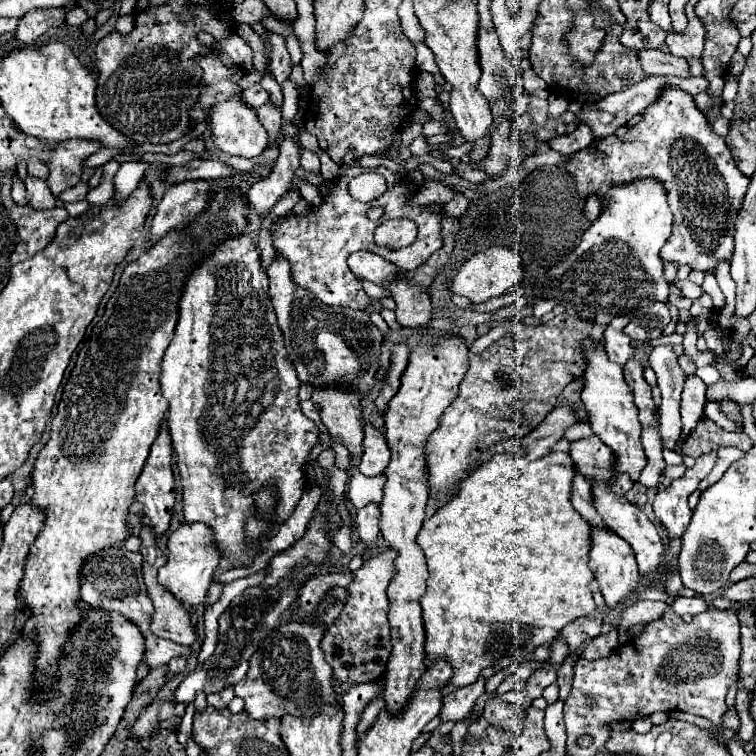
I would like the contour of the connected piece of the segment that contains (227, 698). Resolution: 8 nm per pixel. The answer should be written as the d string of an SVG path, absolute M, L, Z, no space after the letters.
M226 687L226 689L220 691L220 693L212 693L212 695L208 695L206 701L208 701L210 707L228 707L228 703L232 701L232 697L234 697L232 687Z

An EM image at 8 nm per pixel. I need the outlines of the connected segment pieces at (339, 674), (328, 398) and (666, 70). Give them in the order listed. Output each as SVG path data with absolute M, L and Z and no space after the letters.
M386 549L378 557L368 559L362 569L354 571L356 579L348 587L348 601L340 617L326 629L322 639L324 659L332 667L334 681L342 685L358 685L376 681L386 671L386 661L392 649L390 643L390 625L388 625L388 597L386 587L394 575L394 557L392 549Z
M316 389L312 401L320 405L320 421L328 427L334 441L348 447L360 459L364 423L360 419L360 397L344 393L344 389Z
M646 49L640 51L640 63L644 73L648 75L678 75L682 79L690 79L690 67L686 63L686 59L680 57L672 57L668 53L662 53L658 49Z

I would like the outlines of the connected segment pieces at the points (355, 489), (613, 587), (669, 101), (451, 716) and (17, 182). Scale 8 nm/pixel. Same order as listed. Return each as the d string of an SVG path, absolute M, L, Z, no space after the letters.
M358 469L352 471L352 477L350 477L350 489L348 489L348 495L354 503L354 507L364 507L368 501L376 501L380 503L382 501L382 495L372 495L372 493L382 493L382 487L386 483L386 477L384 475L378 475L378 477L372 477L372 479L366 479L366 475L360 475Z
M594 529L592 531L592 549L590 549L590 569L600 585L600 593L606 599L608 607L618 607L626 597L632 597L632 593L640 585L640 571L636 569L636 559L632 553L632 547L624 543L616 533Z
M664 87L654 105L648 105L648 109L644 109L642 114L643 119L638 125L628 127L626 137L616 137L616 151L578 151L574 153L570 163L564 165L564 171L574 175L582 197L588 197L594 191L604 197L614 183L632 181L636 177L656 177L664 183L668 191L668 203L674 213L674 229L670 239L662 247L660 257L678 265L690 265L696 271L714 271L720 259L730 259L732 255L734 221L744 201L750 179L740 173L740 169L736 169L736 161L732 161L724 139L708 125L708 119L704 117L704 113L698 111L690 93L678 87Z
M478 677L478 681L468 687L460 687L446 693L440 711L442 721L460 721L464 715L468 715L468 711L472 711L472 705L482 693L484 693L484 677Z
M17 172L12 177L11 196L18 205L28 205L26 189L24 189L24 183L20 180Z

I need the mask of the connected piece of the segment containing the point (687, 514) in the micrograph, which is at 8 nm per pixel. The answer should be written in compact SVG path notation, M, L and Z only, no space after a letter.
M716 451L704 453L696 459L694 467L690 467L680 479L672 481L670 487L664 491L658 491L654 499L654 513L666 527L670 539L684 533L692 519L692 511L688 509L688 497L694 489L698 489L698 483L712 471L716 465Z

